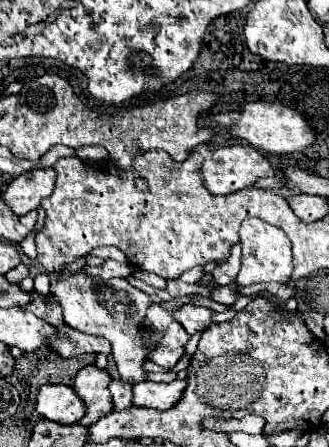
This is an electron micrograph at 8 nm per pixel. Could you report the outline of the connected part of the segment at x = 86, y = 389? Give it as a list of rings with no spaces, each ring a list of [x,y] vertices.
[[[95,364],[79,370],[79,374],[75,376],[73,388],[87,406],[87,412],[79,424],[91,426],[99,418],[103,418],[105,414],[109,414],[113,410],[113,400],[109,394],[109,382],[111,382],[111,374],[107,370],[97,368]]]

